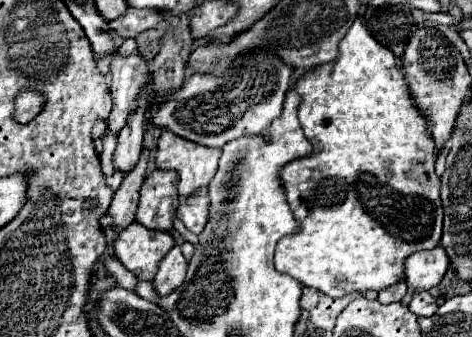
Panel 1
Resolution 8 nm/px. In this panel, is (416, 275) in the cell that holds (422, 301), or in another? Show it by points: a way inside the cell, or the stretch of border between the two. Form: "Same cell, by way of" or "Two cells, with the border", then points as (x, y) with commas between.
Two cells, with the border (409, 305), (411, 303), (411, 300), (413, 299), (413, 296), (417, 292), (429, 291)

